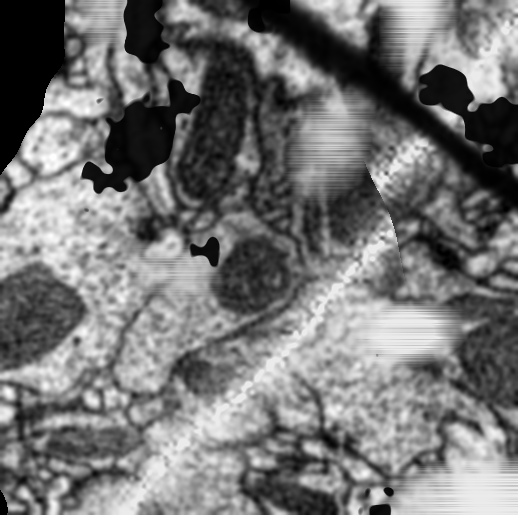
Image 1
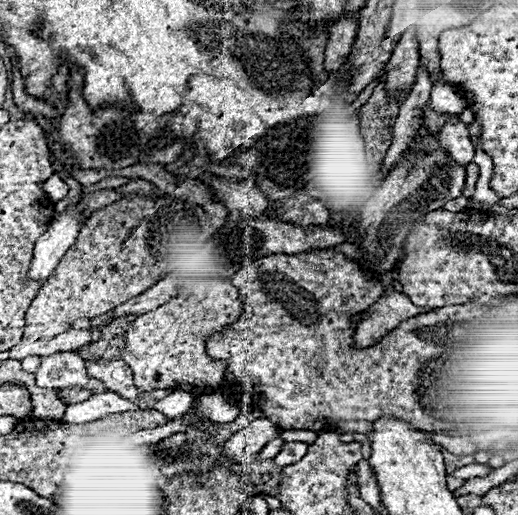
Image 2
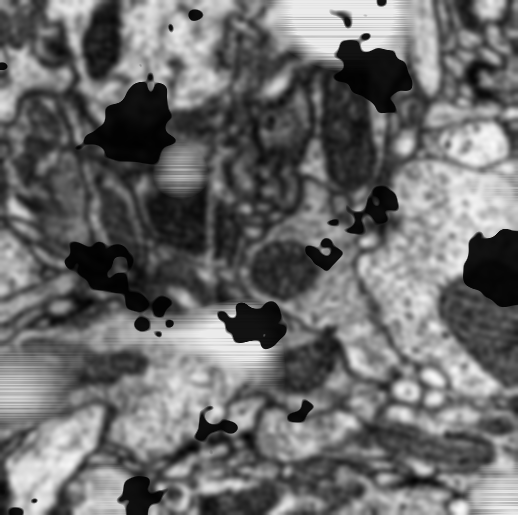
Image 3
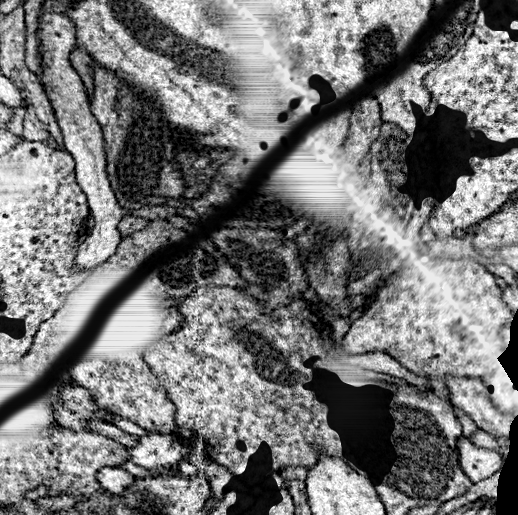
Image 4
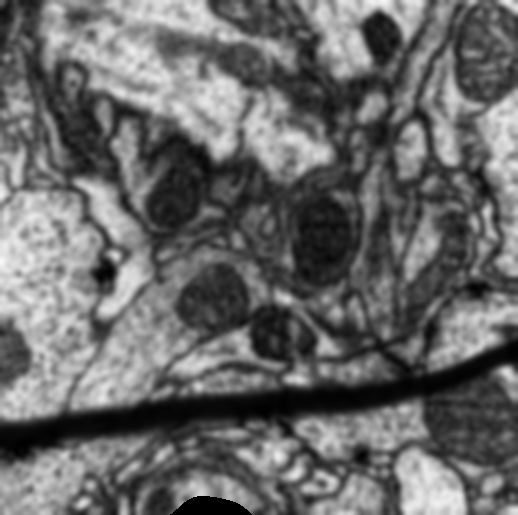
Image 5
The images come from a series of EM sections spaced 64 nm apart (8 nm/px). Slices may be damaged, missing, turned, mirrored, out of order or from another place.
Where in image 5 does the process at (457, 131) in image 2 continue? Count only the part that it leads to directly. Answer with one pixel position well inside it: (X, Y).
(473, 221)

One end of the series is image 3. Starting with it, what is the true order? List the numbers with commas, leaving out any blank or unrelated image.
3, 1, 4, 5, 2

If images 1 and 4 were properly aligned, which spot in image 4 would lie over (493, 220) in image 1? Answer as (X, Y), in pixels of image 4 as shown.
(375, 295)

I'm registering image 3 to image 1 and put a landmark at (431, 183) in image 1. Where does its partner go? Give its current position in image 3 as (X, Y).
(104, 235)

